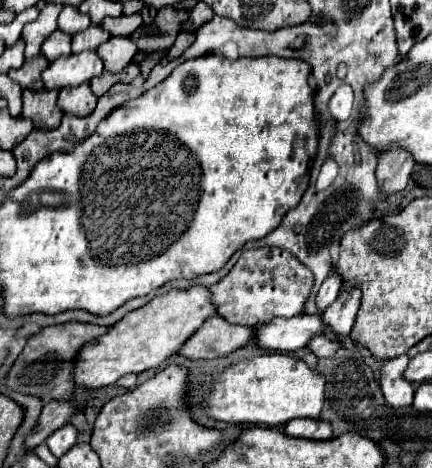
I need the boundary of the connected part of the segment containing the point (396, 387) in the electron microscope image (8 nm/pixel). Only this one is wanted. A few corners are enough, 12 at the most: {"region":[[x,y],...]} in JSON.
{"region":[[410,358],[382,366],[380,388],[392,408],[412,404],[414,388],[404,378]]}

